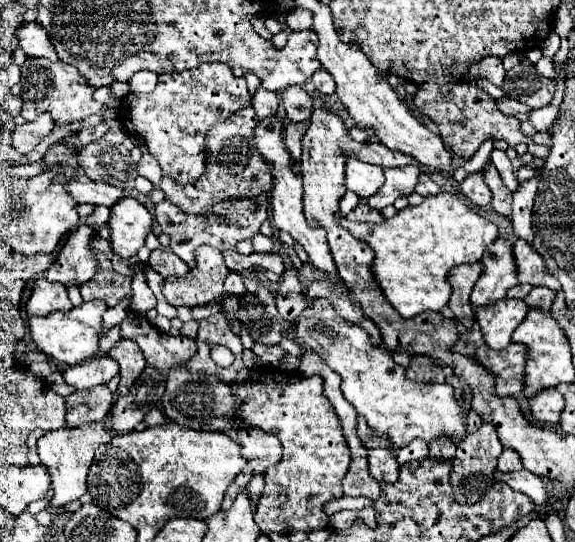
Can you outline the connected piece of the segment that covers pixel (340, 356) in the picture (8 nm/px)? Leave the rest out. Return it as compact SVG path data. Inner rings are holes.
M327 299L311 301L297 317L297 339L303 349L317 353L335 373L341 375L341 391L355 411L367 417L369 427L381 435L387 433L393 441L391 451L405 447L411 439L421 437L431 443L441 435L465 439L465 413L453 397L453 387L443 383L415 383L405 379L405 369L399 367L391 353L369 343L369 333L357 325L345 323Z

